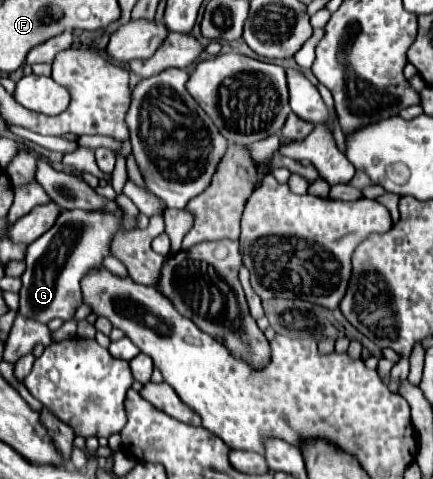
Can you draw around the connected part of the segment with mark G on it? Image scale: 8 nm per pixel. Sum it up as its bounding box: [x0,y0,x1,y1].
[20,210,122,324]

